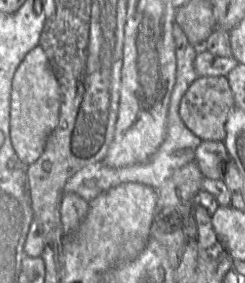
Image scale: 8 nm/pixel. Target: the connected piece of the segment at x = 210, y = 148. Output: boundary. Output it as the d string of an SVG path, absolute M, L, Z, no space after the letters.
M202 140L195 151L195 161L205 178L223 180L224 165L229 160L224 141Z

